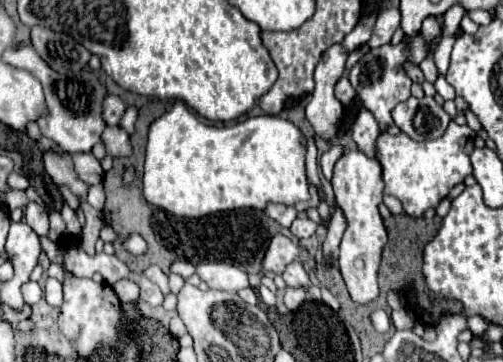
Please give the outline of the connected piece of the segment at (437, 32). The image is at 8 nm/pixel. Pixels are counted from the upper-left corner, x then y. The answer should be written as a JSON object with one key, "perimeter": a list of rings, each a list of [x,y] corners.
{"perimeter":[[[427,16],[425,20],[423,20],[423,26],[421,26],[421,36],[423,36],[423,40],[425,40],[425,44],[427,46],[431,46],[433,42],[435,42],[435,38],[437,36],[441,36],[441,22],[437,20],[437,16]]]}

